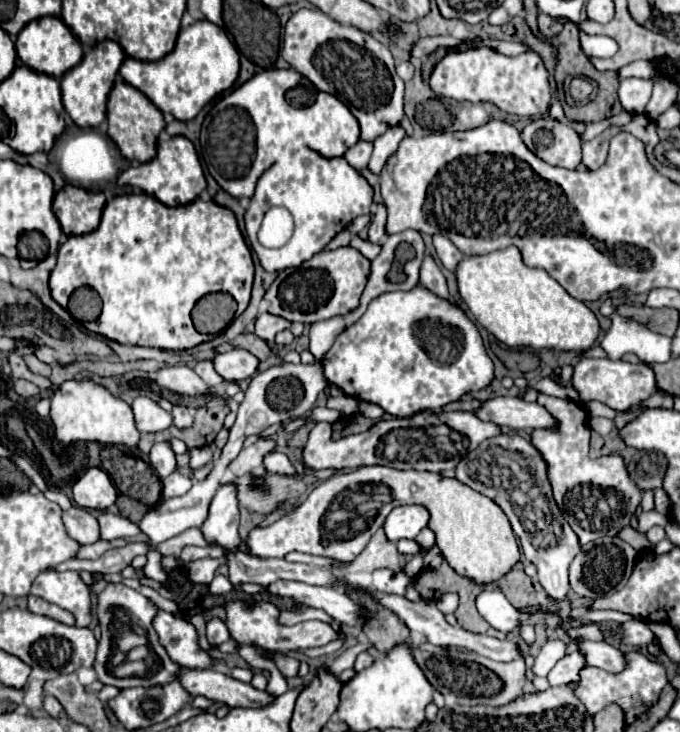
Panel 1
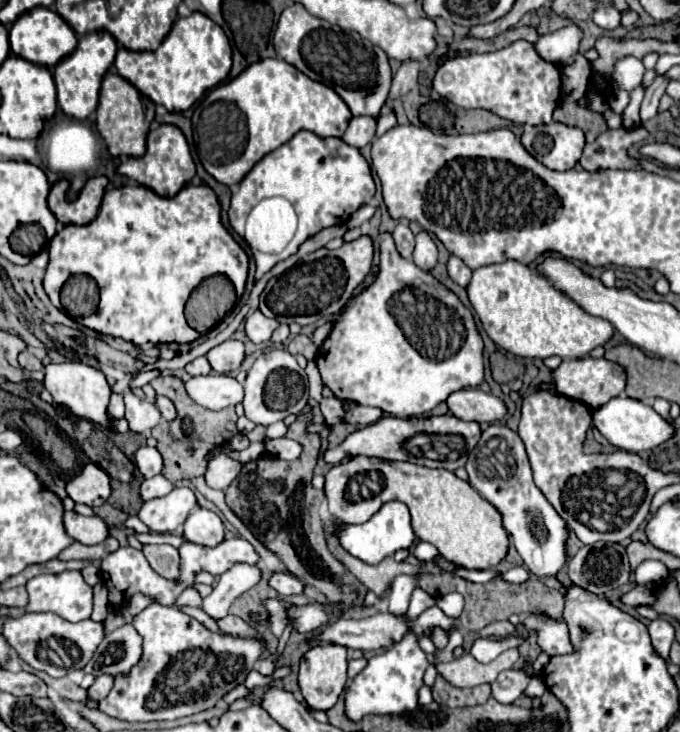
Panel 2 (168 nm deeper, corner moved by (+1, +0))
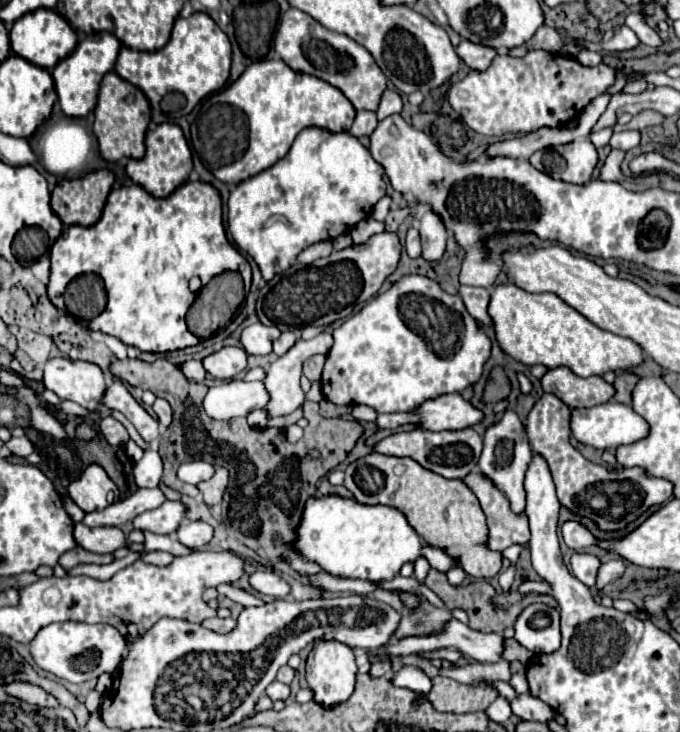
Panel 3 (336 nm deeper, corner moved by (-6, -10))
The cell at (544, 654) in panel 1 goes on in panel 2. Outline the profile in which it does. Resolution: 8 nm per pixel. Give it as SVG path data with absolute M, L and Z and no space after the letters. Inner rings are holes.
M508 669L492 683L492 697L500 703L514 703L530 683L530 675L524 669Z

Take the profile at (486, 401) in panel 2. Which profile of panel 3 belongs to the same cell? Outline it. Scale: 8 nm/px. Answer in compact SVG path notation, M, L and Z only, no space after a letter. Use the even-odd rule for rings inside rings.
M445 393L435 399L423 401L413 411L403 413L381 413L377 417L379 429L397 429L399 425L419 425L427 431L445 431L445 429L463 429L479 423L483 413L475 409L457 393Z

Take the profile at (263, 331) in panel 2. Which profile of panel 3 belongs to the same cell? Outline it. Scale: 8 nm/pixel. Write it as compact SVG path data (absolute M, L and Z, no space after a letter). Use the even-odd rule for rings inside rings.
M259 321L243 327L241 345L247 355L267 355L271 353L271 343L279 337L277 327L263 327Z

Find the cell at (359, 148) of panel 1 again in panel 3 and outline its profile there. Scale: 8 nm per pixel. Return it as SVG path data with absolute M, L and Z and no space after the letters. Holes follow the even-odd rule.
M357 111L357 117L355 117L349 133L355 137L371 135L371 131L375 129L375 123L377 123L377 117L373 111Z

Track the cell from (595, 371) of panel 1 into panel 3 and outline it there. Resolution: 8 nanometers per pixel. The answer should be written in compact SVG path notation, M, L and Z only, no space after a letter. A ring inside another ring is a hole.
M567 367L547 369L541 377L541 387L545 393L553 393L569 407L593 407L605 403L613 397L613 385L605 383L601 377L577 377Z

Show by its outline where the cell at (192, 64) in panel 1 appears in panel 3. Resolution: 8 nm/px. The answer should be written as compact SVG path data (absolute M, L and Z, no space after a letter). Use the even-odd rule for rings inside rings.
M193 13L183 19L177 17L171 39L161 51L133 51L129 47L121 47L119 57L115 61L115 71L135 87L139 87L151 107L167 111L169 119L177 119L181 115L191 113L191 109L209 95L211 91L221 89L229 79L231 67L231 43L229 37L217 27L217 23L207 13Z

